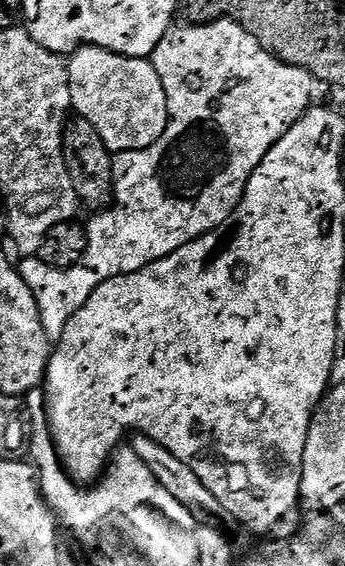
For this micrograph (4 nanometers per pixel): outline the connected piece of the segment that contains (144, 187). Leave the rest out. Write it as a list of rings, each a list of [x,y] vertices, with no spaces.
[[[217,19],[215,23],[183,26],[176,25],[169,29],[150,56],[150,61],[162,81],[162,89],[166,89],[166,97],[168,98],[168,124],[166,129],[154,145],[150,145],[141,151],[122,151],[113,158],[114,202],[107,209],[93,214],[96,216],[92,220],[87,220],[88,248],[84,254],[84,259],[76,266],[67,269],[52,267],[36,257],[24,257],[19,260],[21,262],[18,263],[20,276],[24,278],[26,285],[32,291],[32,296],[42,317],[42,329],[47,333],[49,340],[59,340],[60,334],[64,332],[64,327],[70,321],[70,317],[74,317],[74,313],[78,313],[78,309],[82,309],[82,305],[86,305],[86,301],[92,296],[94,289],[98,289],[98,285],[102,285],[119,275],[134,273],[138,269],[150,265],[178,249],[182,249],[182,245],[192,243],[195,239],[201,239],[203,235],[208,235],[223,223],[227,223],[229,217],[236,211],[237,205],[240,204],[240,199],[244,195],[244,190],[254,173],[254,169],[258,169],[258,165],[266,157],[266,153],[270,153],[272,146],[306,114],[309,107],[313,106],[312,90],[317,90],[318,84],[313,79],[312,74],[306,69],[276,59],[247,29],[242,25],[238,25],[235,19]]]

